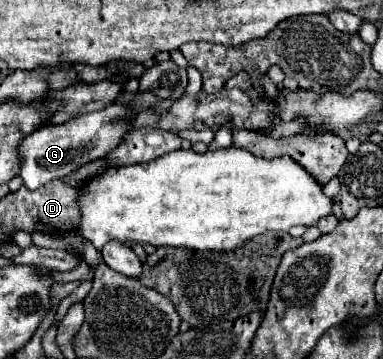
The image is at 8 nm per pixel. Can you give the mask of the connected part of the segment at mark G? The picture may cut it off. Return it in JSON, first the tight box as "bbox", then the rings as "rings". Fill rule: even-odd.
{"bbox":[21,104,135,190],"rings":[[[111,104],[99,112],[89,112],[77,118],[71,118],[63,124],[49,124],[39,128],[37,132],[29,134],[21,142],[21,178],[27,184],[29,190],[37,190],[39,186],[63,178],[69,172],[81,168],[83,164],[89,164],[105,154],[109,150],[113,152],[125,134],[131,130],[131,120],[135,116],[129,108],[121,104]]]}

